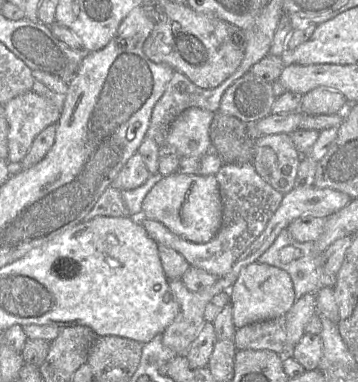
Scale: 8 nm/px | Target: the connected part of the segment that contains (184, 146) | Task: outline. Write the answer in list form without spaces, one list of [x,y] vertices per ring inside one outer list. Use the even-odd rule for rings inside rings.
[[[197,107],[185,110],[171,123],[165,145],[175,148],[182,157],[202,158],[207,155],[212,147],[209,131],[214,114]]]

